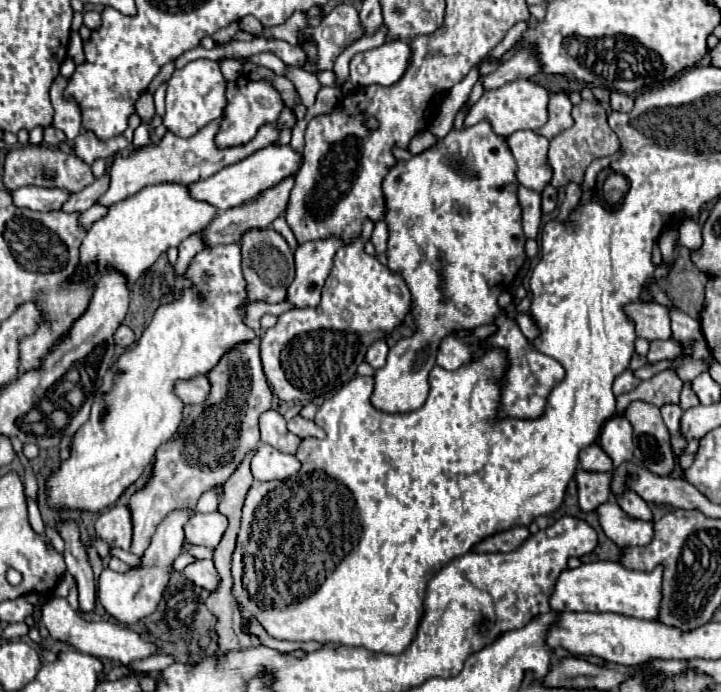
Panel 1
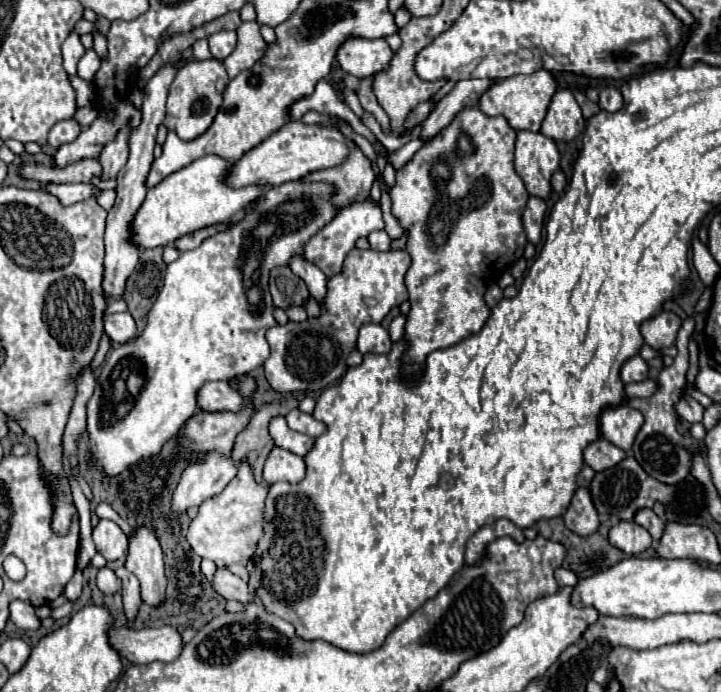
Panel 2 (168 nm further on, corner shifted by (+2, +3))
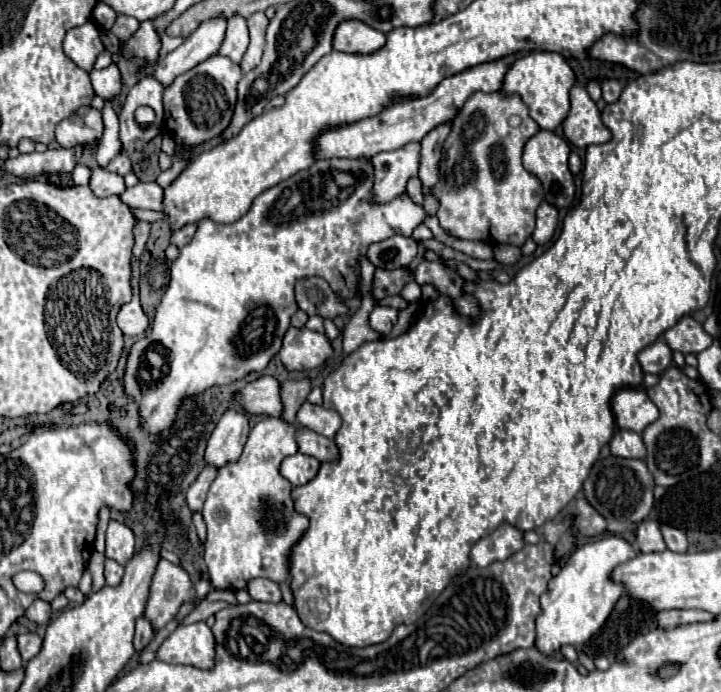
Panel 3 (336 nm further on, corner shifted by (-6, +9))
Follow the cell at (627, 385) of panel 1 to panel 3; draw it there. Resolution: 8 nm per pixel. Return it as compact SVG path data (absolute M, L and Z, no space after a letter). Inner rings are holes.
M658 340L638 354L638 362L648 374L662 374L672 364L672 350L662 340Z

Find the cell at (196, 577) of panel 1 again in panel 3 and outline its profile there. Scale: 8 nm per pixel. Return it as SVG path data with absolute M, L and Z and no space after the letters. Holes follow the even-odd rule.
M254 578L252 582L248 582L246 592L250 594L252 600L260 600L260 602L280 602L282 600L278 584L268 578Z

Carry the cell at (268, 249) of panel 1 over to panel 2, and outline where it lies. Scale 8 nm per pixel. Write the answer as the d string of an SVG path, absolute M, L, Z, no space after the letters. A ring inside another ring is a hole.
M274 268L270 276L270 292L276 308L304 306L310 298L310 292L300 276L296 276L290 268Z

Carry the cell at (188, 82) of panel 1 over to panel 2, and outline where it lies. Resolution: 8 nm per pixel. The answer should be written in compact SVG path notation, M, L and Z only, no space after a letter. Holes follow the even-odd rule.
M210 58L210 60L202 60L202 62L188 62L178 72L178 76L174 78L174 82L170 86L164 126L168 130L174 130L178 134L178 138L184 142L190 142L190 140L202 136L210 128L214 116L220 110L222 94L224 94L224 88L228 86L228 82L230 82L230 78L220 60Z

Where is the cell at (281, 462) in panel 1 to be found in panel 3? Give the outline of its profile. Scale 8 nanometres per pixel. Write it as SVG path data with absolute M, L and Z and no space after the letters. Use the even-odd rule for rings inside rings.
M296 452L294 456L284 458L284 462L280 464L280 474L282 474L292 486L302 486L302 484L310 482L310 480L316 476L318 466L320 466L320 462L318 462L316 458Z

